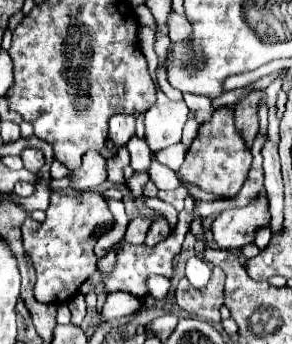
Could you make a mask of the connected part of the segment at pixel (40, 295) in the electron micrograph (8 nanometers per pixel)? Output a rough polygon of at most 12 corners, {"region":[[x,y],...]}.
{"region":[[97,192],[51,194],[45,222],[23,222],[35,298],[61,304],[97,270]]}

